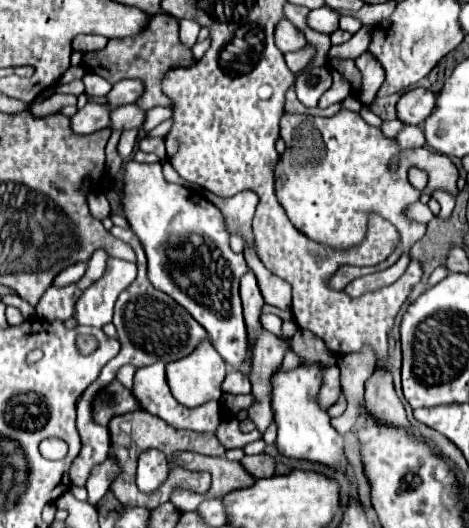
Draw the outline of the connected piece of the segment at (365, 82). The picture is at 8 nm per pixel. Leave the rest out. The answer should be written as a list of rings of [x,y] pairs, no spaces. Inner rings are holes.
[[[364,52],[360,58],[356,58],[355,65],[362,74],[362,92],[360,92],[358,100],[362,104],[368,104],[376,98],[376,92],[384,82],[384,70],[378,64],[378,60],[374,56],[370,56],[368,52]]]

